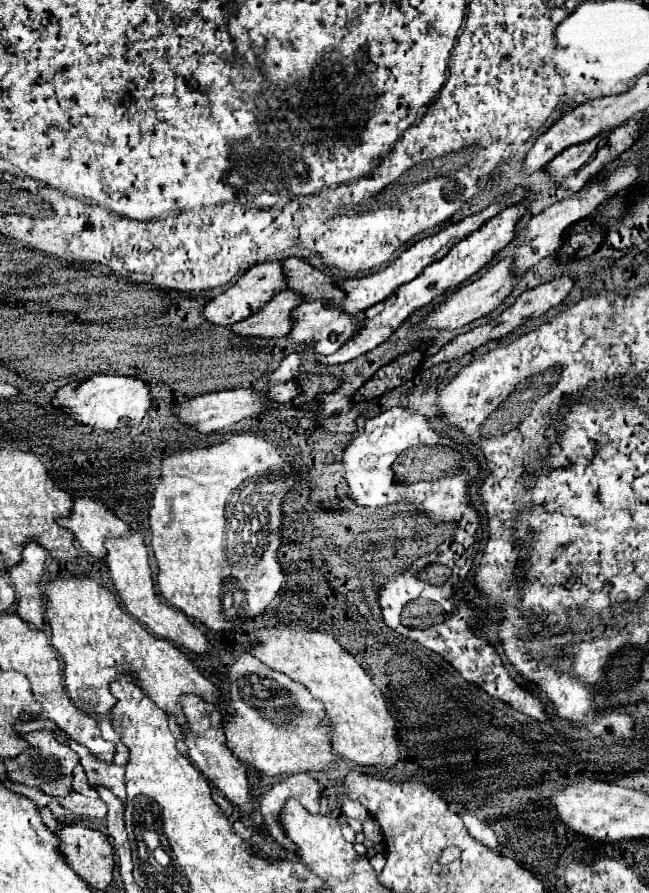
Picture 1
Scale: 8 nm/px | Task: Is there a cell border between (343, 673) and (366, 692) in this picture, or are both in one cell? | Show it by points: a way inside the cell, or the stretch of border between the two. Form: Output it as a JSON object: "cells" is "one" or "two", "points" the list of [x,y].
{"cells":"one","points":[[352,679]]}

